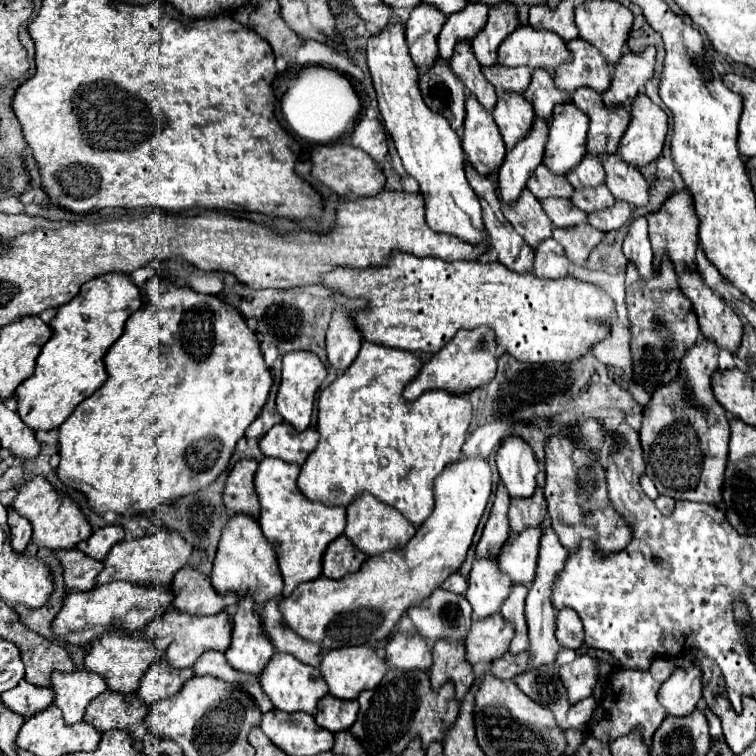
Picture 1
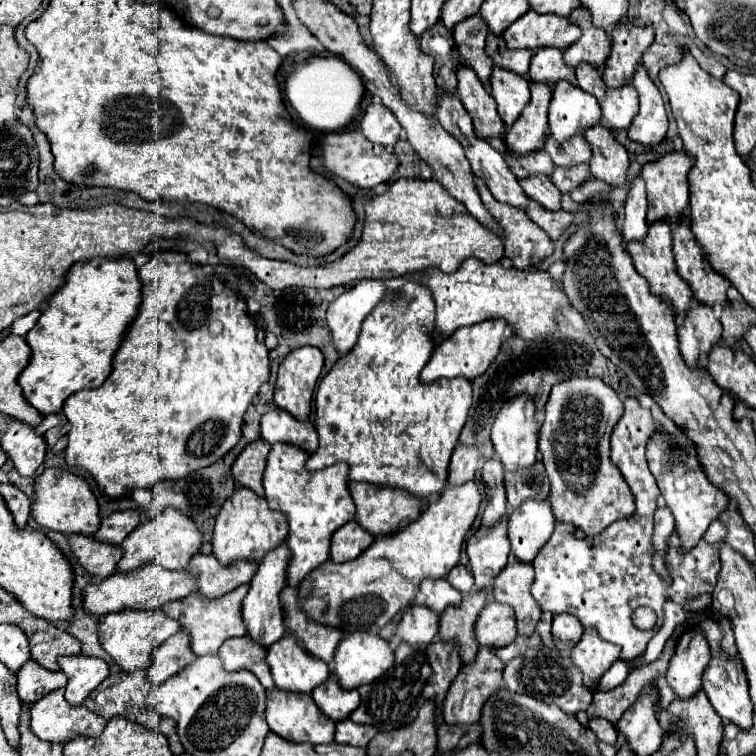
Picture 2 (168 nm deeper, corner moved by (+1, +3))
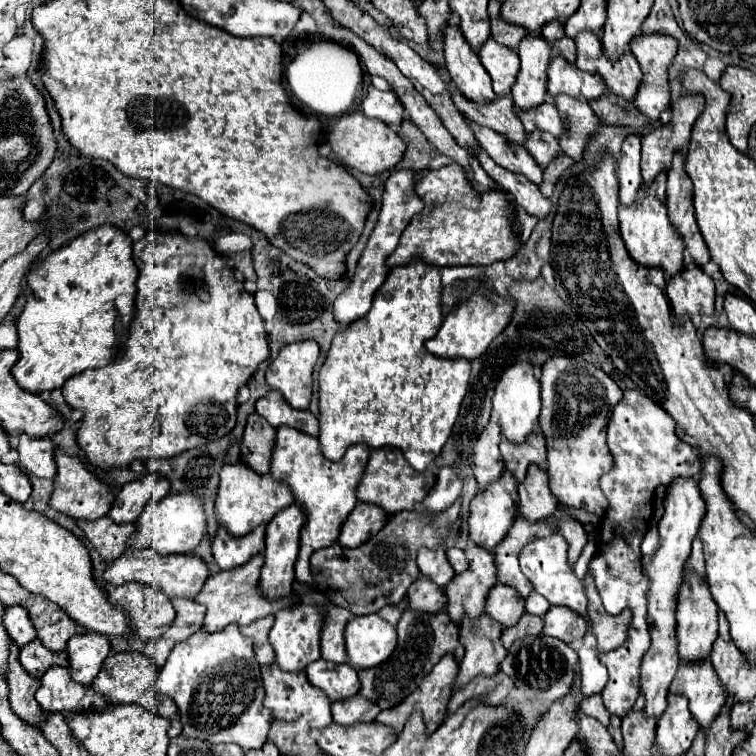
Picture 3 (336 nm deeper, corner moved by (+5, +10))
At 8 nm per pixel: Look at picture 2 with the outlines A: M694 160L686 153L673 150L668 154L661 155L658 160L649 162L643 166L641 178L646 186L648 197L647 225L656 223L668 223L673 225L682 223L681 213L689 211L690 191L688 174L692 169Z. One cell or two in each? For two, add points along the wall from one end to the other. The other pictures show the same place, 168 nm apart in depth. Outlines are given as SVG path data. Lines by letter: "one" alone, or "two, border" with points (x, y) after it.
A: one

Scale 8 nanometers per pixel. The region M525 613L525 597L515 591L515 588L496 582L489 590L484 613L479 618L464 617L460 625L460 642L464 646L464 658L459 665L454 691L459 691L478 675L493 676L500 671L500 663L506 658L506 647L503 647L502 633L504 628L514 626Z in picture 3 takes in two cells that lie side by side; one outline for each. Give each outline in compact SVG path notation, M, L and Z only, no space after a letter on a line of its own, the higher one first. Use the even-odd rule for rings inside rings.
M496 582L489 590L484 613L500 622L504 628L514 626L525 613L525 597L518 594L512 586Z
M483 613L479 618L464 617L460 625L460 642L464 646L464 658L459 665L454 691L459 691L478 675L493 676L500 671L500 663L506 658L502 633L504 626Z

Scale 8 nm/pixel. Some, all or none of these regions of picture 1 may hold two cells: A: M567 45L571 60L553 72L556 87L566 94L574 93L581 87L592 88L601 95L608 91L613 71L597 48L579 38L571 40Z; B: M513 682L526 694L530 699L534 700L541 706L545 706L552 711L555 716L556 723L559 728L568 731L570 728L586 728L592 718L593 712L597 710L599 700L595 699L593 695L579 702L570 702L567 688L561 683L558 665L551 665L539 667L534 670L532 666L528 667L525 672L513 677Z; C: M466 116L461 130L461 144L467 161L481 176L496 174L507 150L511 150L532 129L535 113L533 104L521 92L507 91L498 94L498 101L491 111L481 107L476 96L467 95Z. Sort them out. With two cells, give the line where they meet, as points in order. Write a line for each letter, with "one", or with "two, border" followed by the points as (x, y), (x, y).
A: one
B: one
C: two, border (491, 111), (493, 120), (507, 149)

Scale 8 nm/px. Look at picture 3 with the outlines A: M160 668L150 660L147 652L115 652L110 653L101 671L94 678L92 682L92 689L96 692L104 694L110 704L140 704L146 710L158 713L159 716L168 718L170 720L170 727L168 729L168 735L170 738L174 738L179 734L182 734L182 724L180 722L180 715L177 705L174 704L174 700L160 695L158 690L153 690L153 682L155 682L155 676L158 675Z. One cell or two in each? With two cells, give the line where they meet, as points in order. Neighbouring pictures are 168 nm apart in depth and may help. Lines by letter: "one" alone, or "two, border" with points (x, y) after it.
A: one

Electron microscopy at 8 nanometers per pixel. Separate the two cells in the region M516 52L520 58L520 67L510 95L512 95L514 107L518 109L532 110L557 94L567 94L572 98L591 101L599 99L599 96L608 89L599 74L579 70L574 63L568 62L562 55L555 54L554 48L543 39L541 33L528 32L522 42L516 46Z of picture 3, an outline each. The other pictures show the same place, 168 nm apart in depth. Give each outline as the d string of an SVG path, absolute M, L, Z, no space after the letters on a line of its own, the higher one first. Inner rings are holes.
M528 32L516 46L516 52L520 58L520 67L510 95L514 107L532 110L549 98L548 66L555 50L543 39L541 33Z
M553 55L548 66L549 98L557 94L567 94L572 98L591 101L599 99L607 89L608 86L604 84L603 77L599 77L599 74L579 70L562 55Z

